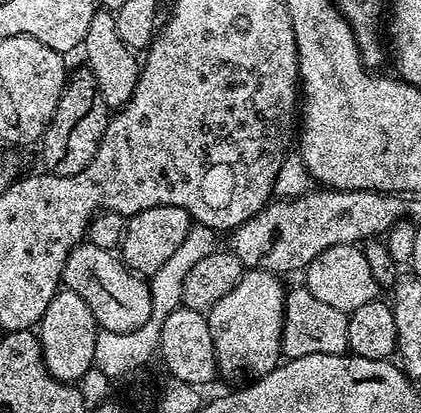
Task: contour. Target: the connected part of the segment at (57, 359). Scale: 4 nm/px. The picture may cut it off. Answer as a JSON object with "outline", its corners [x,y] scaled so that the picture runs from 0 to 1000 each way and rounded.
{"outline":[[[159,697],[138,702],[93,780],[90,816],[107,884],[126,913],[178,927],[223,886],[226,826],[235,789],[207,729]]]}

